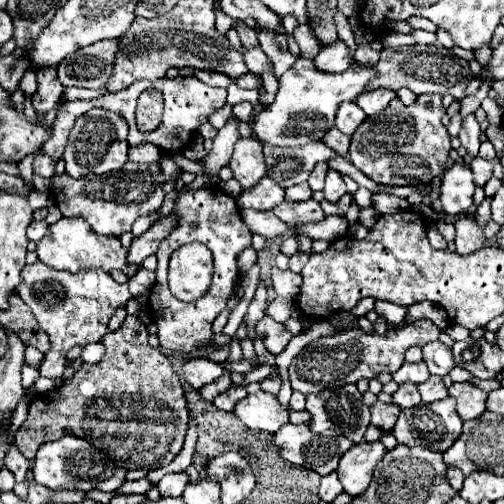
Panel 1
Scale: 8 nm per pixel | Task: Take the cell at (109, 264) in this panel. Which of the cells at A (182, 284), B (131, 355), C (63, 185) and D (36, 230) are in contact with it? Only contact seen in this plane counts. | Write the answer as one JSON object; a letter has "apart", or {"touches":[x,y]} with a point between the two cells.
{"A":"apart","B":"apart","C":{"touches":[90,226]},"D":{"touches":[44,234]}}

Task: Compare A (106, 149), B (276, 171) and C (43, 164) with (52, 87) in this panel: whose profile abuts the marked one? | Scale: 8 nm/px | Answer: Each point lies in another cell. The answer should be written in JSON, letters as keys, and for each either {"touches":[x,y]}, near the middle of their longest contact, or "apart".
{"A":"apart","B":"apart","C":"apart"}

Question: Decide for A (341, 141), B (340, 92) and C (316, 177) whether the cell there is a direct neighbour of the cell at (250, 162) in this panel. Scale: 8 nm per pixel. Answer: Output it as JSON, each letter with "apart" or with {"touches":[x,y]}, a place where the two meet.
{"A":"apart","B":{"touches":[258,140]},"C":"apart"}

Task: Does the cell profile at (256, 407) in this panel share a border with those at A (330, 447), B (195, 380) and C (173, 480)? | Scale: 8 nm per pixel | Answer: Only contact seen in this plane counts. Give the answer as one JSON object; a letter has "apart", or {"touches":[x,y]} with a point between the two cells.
{"A":{"touches":[280,428]},"B":"apart","C":"apart"}

